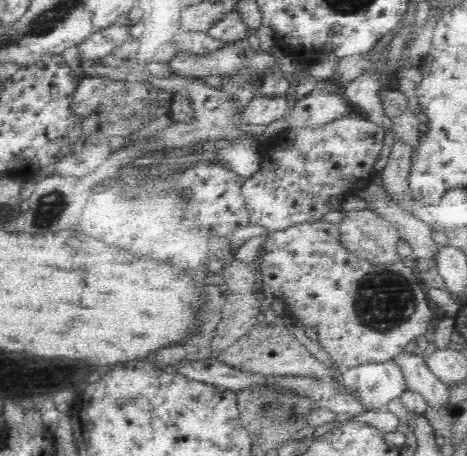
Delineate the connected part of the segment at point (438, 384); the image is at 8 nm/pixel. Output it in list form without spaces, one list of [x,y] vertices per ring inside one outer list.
[[[417,346],[402,350],[394,361],[402,365],[408,389],[419,392],[430,409],[442,409],[449,402],[449,385],[440,380],[430,370],[425,361],[426,346]]]

